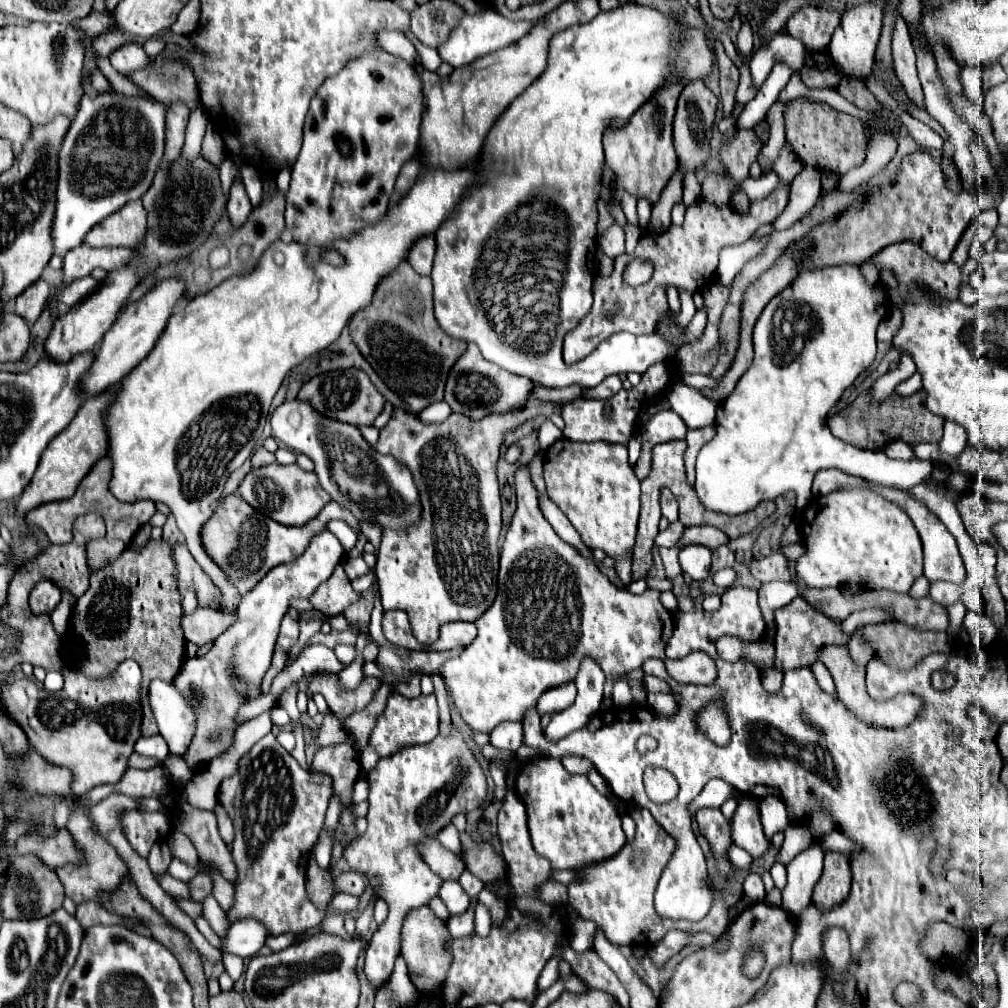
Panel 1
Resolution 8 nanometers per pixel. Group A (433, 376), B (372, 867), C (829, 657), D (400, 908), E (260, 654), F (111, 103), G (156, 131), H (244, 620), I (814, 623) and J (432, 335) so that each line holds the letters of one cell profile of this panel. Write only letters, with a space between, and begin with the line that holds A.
A J
B D
C
E H
F G
I

